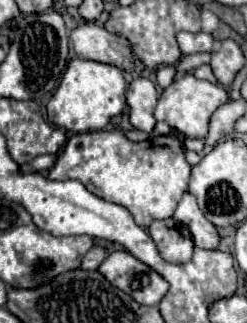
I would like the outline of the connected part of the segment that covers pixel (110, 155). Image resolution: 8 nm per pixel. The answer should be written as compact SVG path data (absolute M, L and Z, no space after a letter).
M123 129L71 135L49 171L49 179L77 179L93 195L127 207L139 227L149 227L155 219L173 217L181 193L187 189L189 175L191 167L185 161L183 143L177 137L163 135L151 137L151 141L133 143Z

